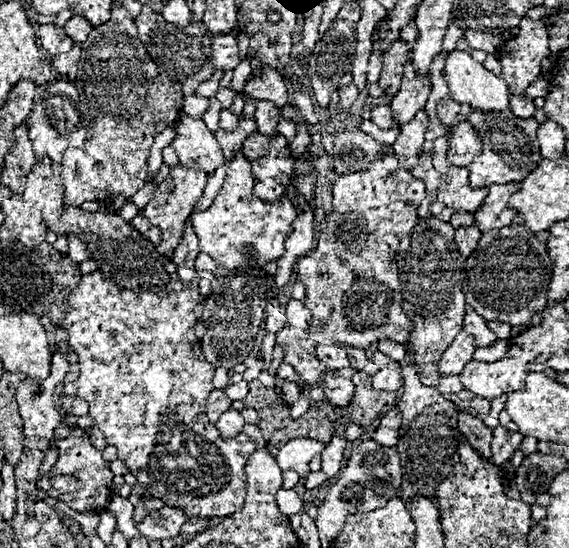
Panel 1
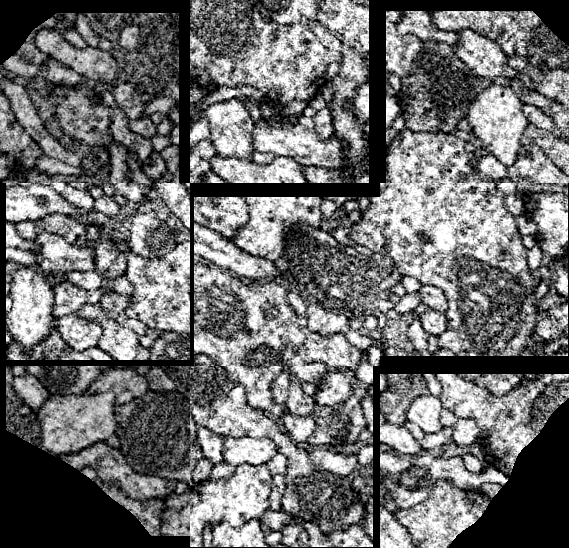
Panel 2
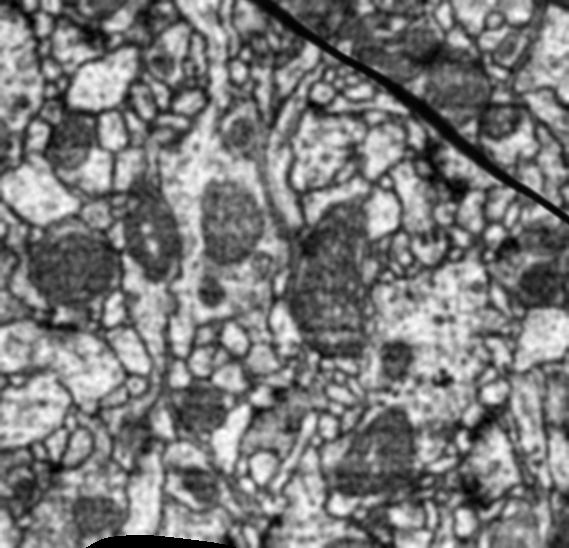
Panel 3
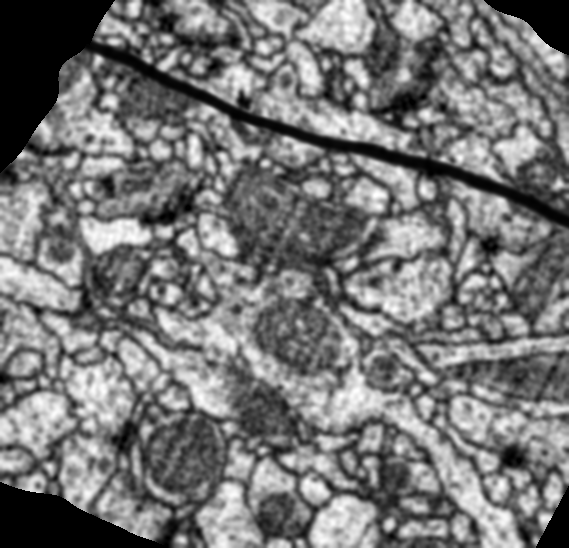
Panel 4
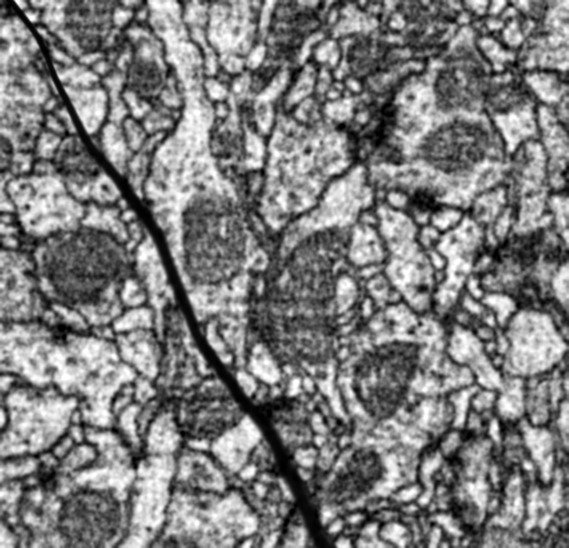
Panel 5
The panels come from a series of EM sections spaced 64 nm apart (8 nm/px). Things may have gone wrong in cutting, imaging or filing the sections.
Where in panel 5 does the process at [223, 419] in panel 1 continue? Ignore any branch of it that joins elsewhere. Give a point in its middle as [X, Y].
[305, 457]

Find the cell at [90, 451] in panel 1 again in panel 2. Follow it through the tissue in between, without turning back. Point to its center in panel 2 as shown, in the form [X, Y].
[554, 213]

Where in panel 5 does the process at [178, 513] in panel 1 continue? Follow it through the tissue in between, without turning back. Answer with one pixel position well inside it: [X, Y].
[397, 534]

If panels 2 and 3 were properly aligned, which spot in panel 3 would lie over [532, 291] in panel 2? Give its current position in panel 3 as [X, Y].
[415, 481]

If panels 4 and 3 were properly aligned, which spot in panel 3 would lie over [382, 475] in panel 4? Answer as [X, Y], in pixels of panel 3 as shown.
[157, 74]

